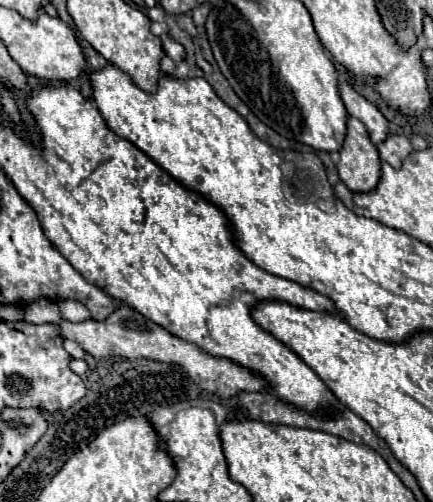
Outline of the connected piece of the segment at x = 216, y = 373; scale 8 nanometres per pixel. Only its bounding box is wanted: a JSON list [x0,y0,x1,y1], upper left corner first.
[24,296,266,400]

